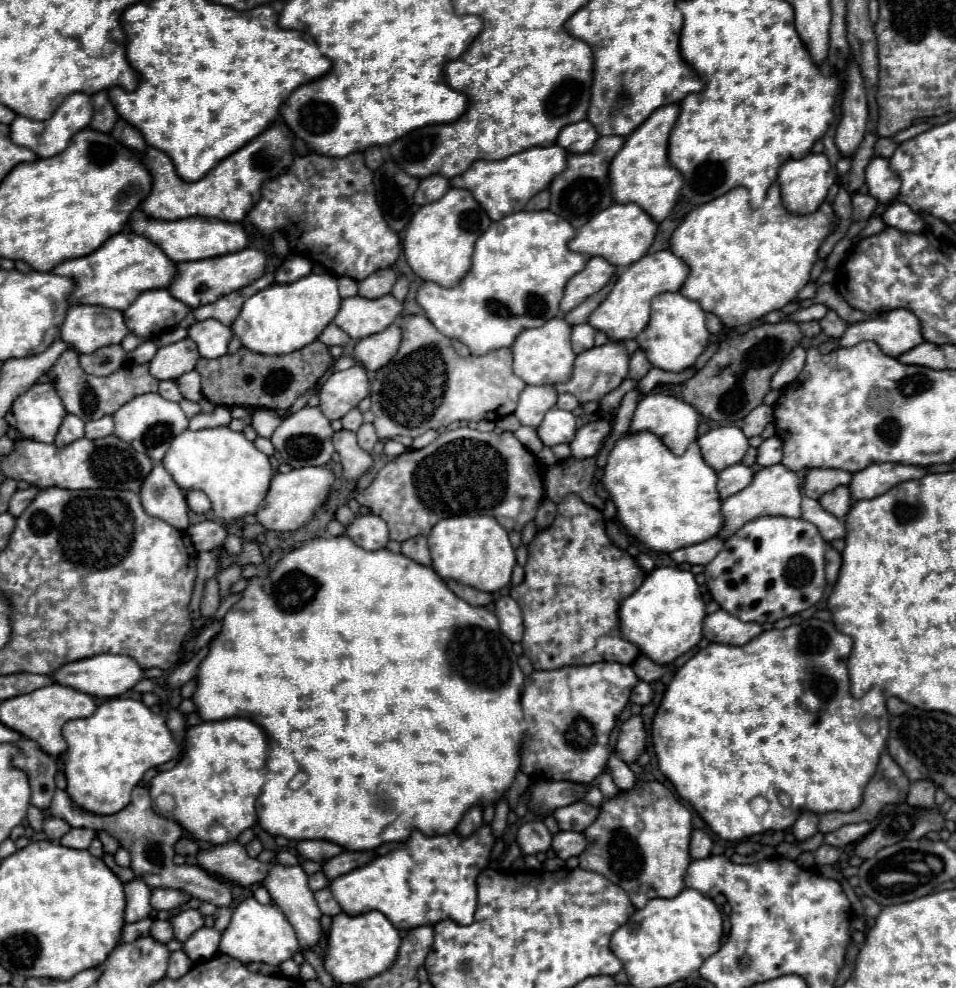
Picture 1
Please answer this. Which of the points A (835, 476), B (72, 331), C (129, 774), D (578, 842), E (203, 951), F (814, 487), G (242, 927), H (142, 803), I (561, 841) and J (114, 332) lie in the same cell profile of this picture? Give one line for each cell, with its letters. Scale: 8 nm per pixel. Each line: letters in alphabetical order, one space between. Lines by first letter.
A F
B J
C
D I
E
G
H

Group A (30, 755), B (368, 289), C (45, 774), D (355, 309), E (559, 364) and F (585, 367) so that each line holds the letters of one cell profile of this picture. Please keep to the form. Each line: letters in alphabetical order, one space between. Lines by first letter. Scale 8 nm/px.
A C
B
D
E
F

